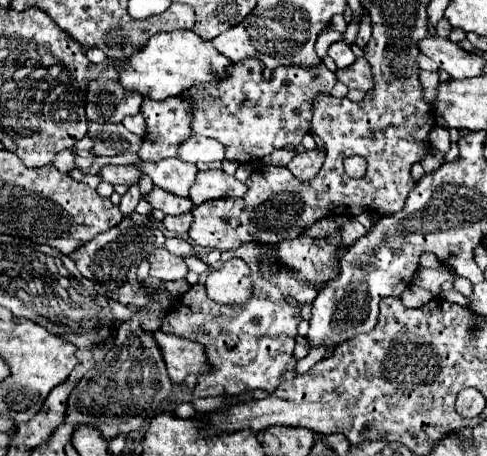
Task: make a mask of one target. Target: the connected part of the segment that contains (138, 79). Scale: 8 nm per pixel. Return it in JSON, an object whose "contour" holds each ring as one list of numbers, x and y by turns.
{"contour":[[175,29,169,33,153,35,151,41,131,59,117,61,117,67,121,71,119,79,125,89,139,89,139,93,157,101,181,95,183,91,189,91,201,83,223,81,227,79,227,67,231,65,233,63,223,57,213,47,213,43,203,41,191,29]]}

